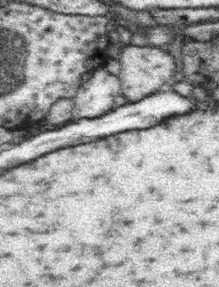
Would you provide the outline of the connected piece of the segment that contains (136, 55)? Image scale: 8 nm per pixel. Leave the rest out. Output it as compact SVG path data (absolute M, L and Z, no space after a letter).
M124 46L119 62L121 94L132 104L167 88L176 70L174 57L168 51L150 46Z

